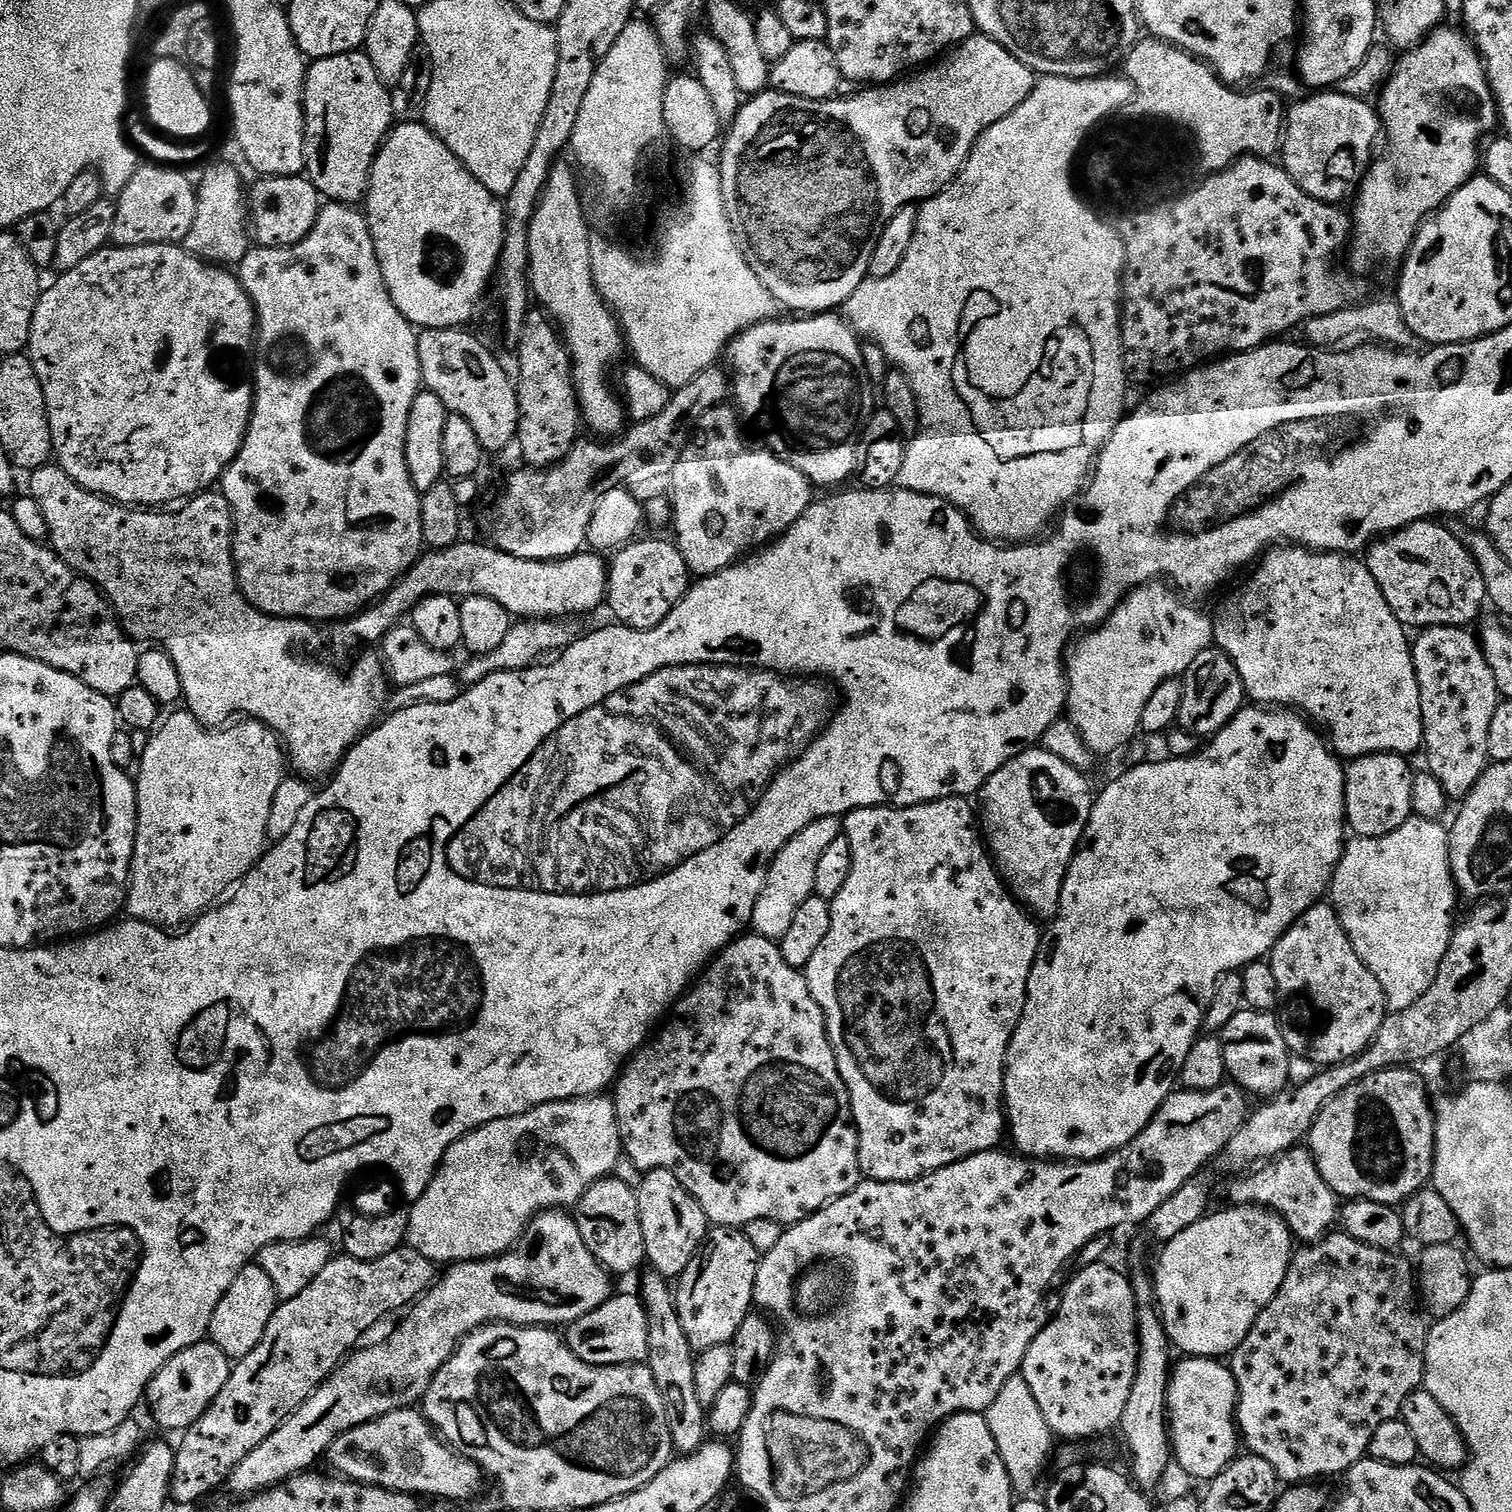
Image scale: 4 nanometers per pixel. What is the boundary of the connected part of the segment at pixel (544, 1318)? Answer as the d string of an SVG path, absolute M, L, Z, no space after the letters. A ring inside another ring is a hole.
M545 1210L539 1212L537 1216L528 1223L527 1230L521 1236L520 1241L508 1252L504 1252L501 1256L491 1256L485 1260L462 1260L459 1264L453 1264L447 1269L448 1272L439 1277L436 1283L411 1305L410 1311L403 1317L404 1321L389 1334L388 1340L384 1340L381 1344L376 1344L373 1348L364 1348L360 1346L349 1355L348 1359L329 1376L326 1382L322 1382L322 1386L318 1386L318 1390L314 1390L314 1394L310 1394L310 1398L306 1398L306 1402L302 1402L302 1406L294 1415L288 1416L286 1422L282 1422L282 1426L278 1426L278 1430L274 1430L274 1434L270 1434L270 1438L266 1438L266 1442L262 1442L262 1446L254 1446L254 1450L250 1450L250 1454L246 1454L246 1458L242 1458L242 1462L238 1462L238 1466L232 1472L226 1481L226 1488L233 1492L233 1497L247 1498L256 1492L262 1492L265 1488L272 1488L275 1484L281 1484L282 1481L288 1480L292 1476L296 1476L300 1472L307 1472L315 1469L316 1464L327 1453L329 1446L337 1440L342 1434L346 1434L350 1430L354 1430L358 1426L362 1426L366 1422L370 1422L379 1416L390 1414L399 1408L411 1408L419 1405L428 1388L432 1384L432 1379L438 1374L438 1370L442 1370L442 1366L456 1352L456 1348L461 1340L476 1328L480 1328L483 1324L522 1324L525 1326L567 1326L573 1324L578 1318L582 1318L586 1314L590 1314L590 1310L598 1310L598 1306L602 1306L602 1302L606 1302L614 1294L613 1277L603 1266L594 1258L594 1254L590 1254L590 1250L586 1246L586 1242L582 1242L582 1234L578 1230L575 1219L567 1211L564 1210Z

